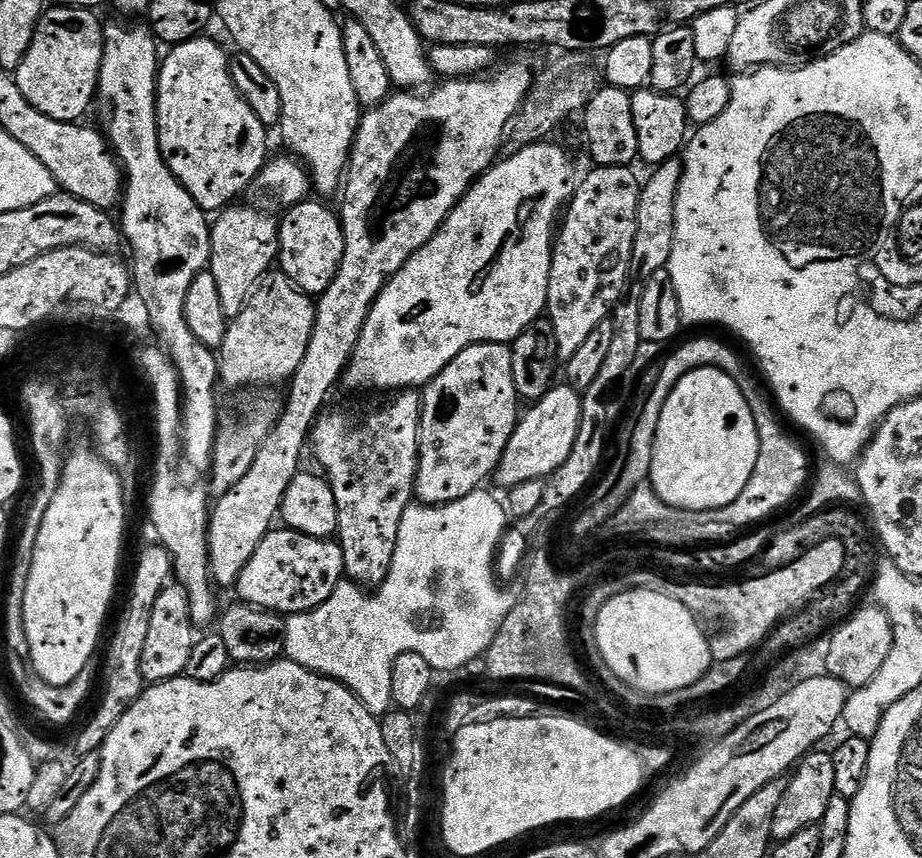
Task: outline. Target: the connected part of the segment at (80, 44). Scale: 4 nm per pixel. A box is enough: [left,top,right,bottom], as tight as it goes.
[15,7,105,124]

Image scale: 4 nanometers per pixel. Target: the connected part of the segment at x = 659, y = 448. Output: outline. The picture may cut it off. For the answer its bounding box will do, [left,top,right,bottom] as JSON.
[650,368,758,512]

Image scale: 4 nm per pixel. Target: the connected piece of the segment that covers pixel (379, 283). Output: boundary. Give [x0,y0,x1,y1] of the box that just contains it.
[209,68,534,589]

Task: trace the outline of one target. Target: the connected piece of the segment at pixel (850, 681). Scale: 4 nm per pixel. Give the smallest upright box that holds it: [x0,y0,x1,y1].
[823,606,892,690]

